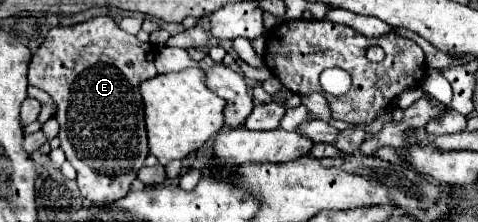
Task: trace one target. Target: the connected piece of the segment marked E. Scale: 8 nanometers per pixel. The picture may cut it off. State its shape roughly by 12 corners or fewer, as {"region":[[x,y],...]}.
{"region":[[111,17],[51,29],[29,83],[55,99],[81,195],[129,193],[149,155],[153,45]]}

